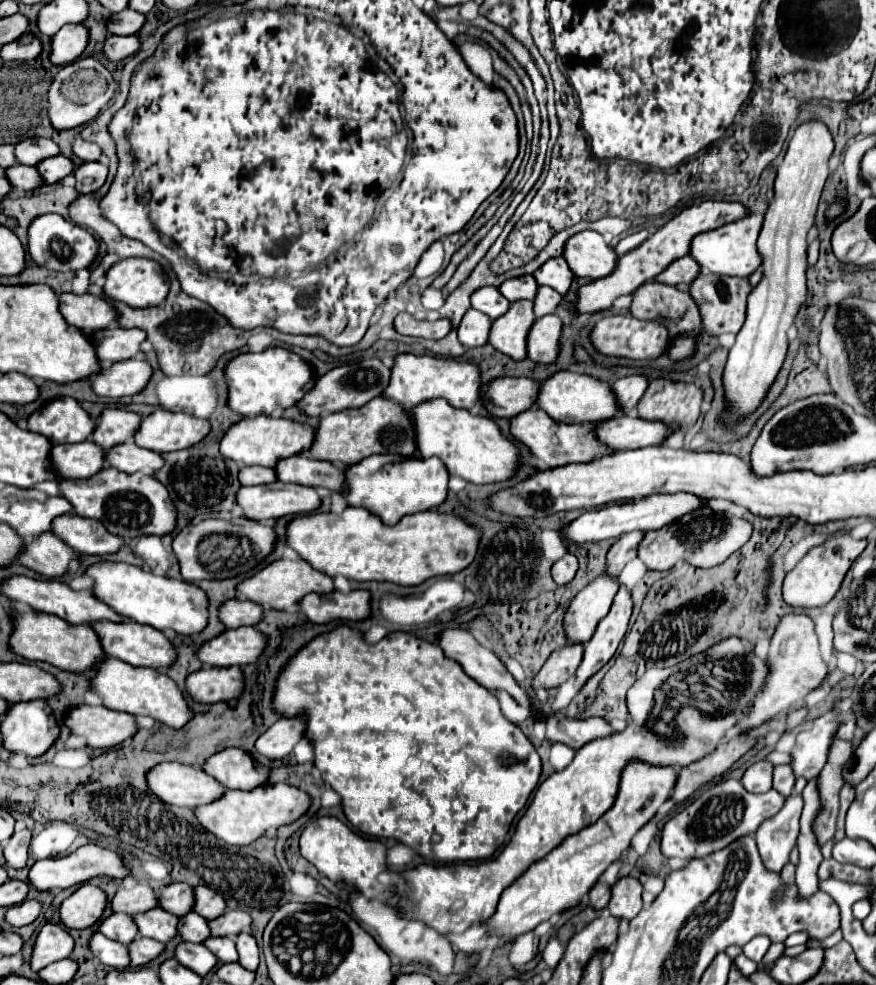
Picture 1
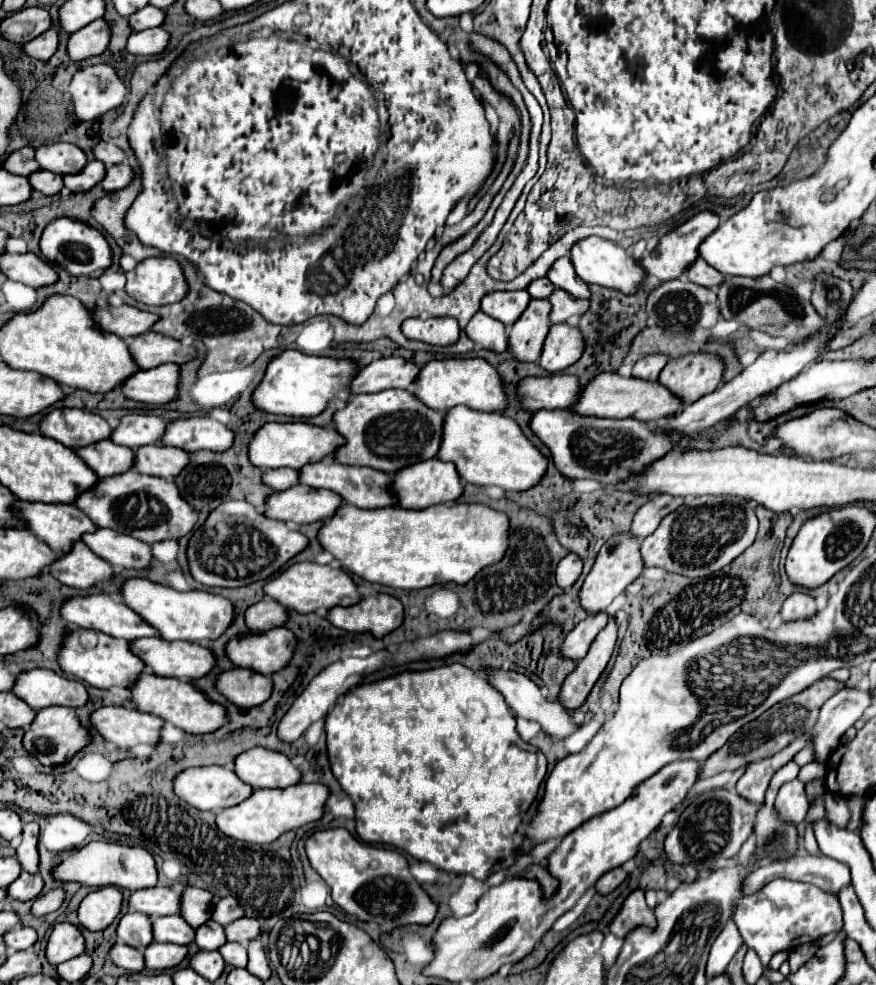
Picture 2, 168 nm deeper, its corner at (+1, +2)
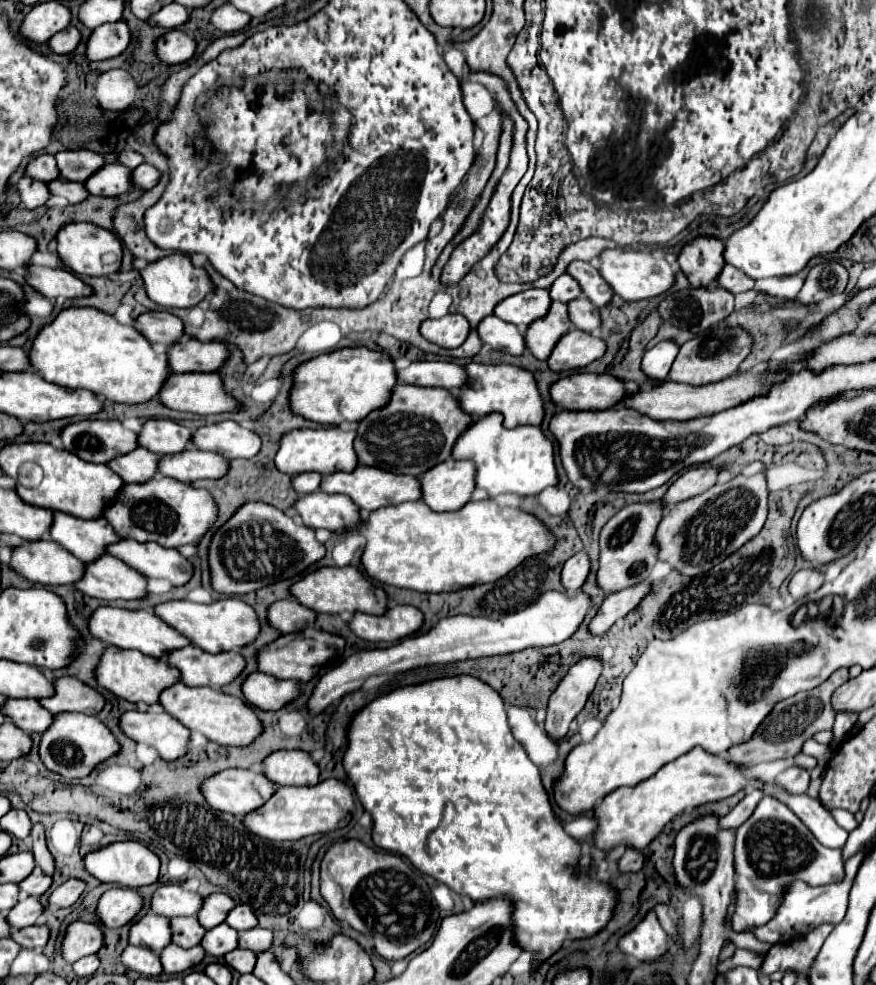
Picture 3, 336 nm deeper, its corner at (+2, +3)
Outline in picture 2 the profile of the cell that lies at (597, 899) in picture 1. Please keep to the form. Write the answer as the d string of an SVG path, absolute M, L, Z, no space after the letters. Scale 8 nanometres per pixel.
M621 867L611 869L609 873L605 873L605 875L597 881L597 891L603 893L603 895L607 895L607 893L611 893L615 887L619 887L619 885L625 881L625 877L627 877L627 871L625 871L625 869L621 869Z

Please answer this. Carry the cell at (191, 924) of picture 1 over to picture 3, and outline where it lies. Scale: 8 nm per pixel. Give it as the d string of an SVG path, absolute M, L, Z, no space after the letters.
M218 924L216 928L210 928L204 934L200 946L210 956L220 958L220 956L224 956L226 952L230 952L230 950L234 950L238 946L238 932L232 930L228 924Z

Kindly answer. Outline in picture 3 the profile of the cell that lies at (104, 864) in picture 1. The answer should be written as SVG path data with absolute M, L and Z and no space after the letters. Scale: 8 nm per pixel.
M134 840L114 842L114 844L100 848L100 850L88 852L82 858L82 864L100 882L112 882L112 884L126 886L126 888L138 888L138 886L158 882L158 868L160 868L158 856L154 852L150 852L146 846L142 846L140 842L134 842Z

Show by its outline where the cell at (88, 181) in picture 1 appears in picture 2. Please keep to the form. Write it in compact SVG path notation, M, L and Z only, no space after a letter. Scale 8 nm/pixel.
M127 163L121 165L113 165L107 169L107 177L103 179L103 189L105 191L117 191L117 189L125 189L131 181L133 181L135 173Z

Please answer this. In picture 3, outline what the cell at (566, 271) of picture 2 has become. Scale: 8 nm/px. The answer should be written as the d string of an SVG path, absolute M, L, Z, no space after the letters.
M574 260L568 264L566 274L570 274L582 288L582 294L586 298L590 298L590 302L598 308L602 308L604 304L608 304L608 300L612 298L612 290L608 288L608 284L604 284L604 280L600 278L598 270L588 264L588 262L580 262Z

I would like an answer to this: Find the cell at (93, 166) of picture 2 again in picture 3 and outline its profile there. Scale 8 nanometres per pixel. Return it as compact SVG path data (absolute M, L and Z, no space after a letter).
M104 164L86 182L84 188L98 196L118 196L132 190L130 170L122 164Z

